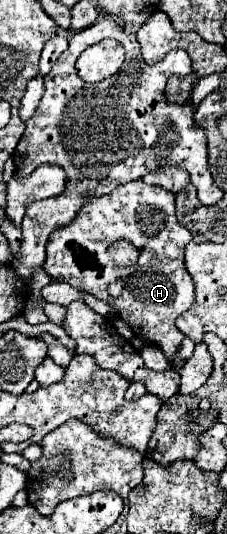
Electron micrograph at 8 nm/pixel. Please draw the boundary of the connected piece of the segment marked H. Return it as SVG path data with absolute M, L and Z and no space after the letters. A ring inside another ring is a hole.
M132 180L118 186L106 196L86 198L72 222L62 228L56 228L50 234L44 270L52 280L68 282L70 286L84 290L96 296L98 300L110 304L114 308L114 314L132 328L136 338L158 346L164 352L166 360L172 362L180 352L184 340L184 334L176 328L174 322L194 304L194 282L184 266L184 248L190 240L190 232L176 222L174 194L160 186L146 184L142 180ZM114 280L124 282L124 292L120 298L112 298L106 292L108 284Z

